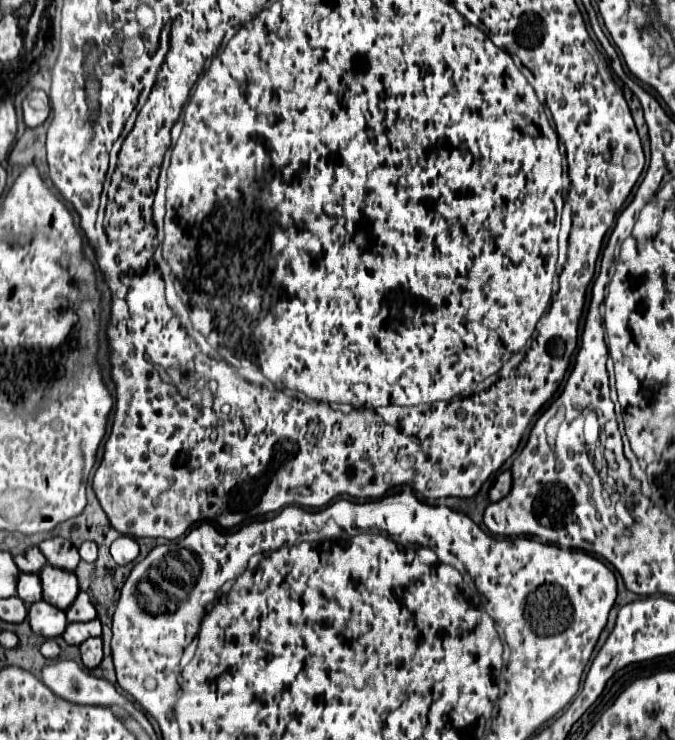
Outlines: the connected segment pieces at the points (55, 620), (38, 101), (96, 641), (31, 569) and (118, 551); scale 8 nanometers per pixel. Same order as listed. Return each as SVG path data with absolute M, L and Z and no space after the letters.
M36 601L32 607L28 607L28 623L36 635L46 639L62 635L68 627L66 613L54 605L48 605L46 601Z
M34 89L28 93L28 97L22 103L22 111L24 111L24 123L26 127L38 127L46 121L48 113L50 113L50 103L48 103L48 95L42 89Z
M90 637L88 641L84 641L80 645L80 655L82 655L82 663L88 669L98 667L102 661L102 637Z
M30 547L26 553L16 555L14 561L16 561L18 569L24 573L38 573L46 565L46 557L40 553L38 547Z
M122 535L122 537L118 537L118 539L112 543L110 553L112 553L112 557L114 557L114 561L116 561L118 565L126 565L126 563L132 563L132 561L138 557L140 549L138 549L136 539L132 539L132 537L128 537L128 535Z

